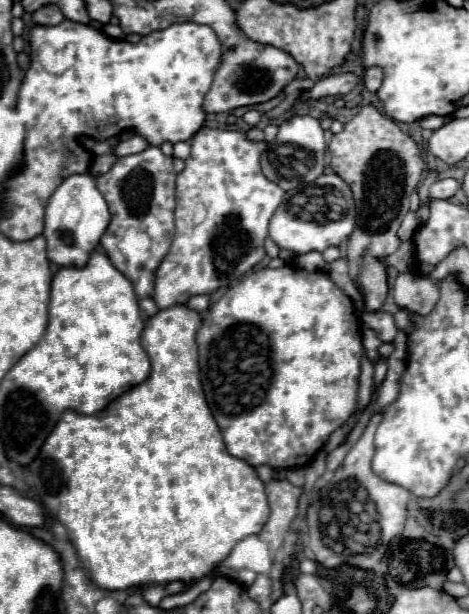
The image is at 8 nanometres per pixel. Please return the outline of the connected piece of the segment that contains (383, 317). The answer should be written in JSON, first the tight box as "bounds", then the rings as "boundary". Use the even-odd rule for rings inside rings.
{"bounds":[360,312,398,342],"boundary":[[[364,312],[360,316],[362,324],[370,326],[372,330],[376,330],[378,338],[382,342],[394,342],[396,334],[398,334],[398,328],[396,328],[396,322],[394,322],[394,316],[388,314],[388,312]]]}

